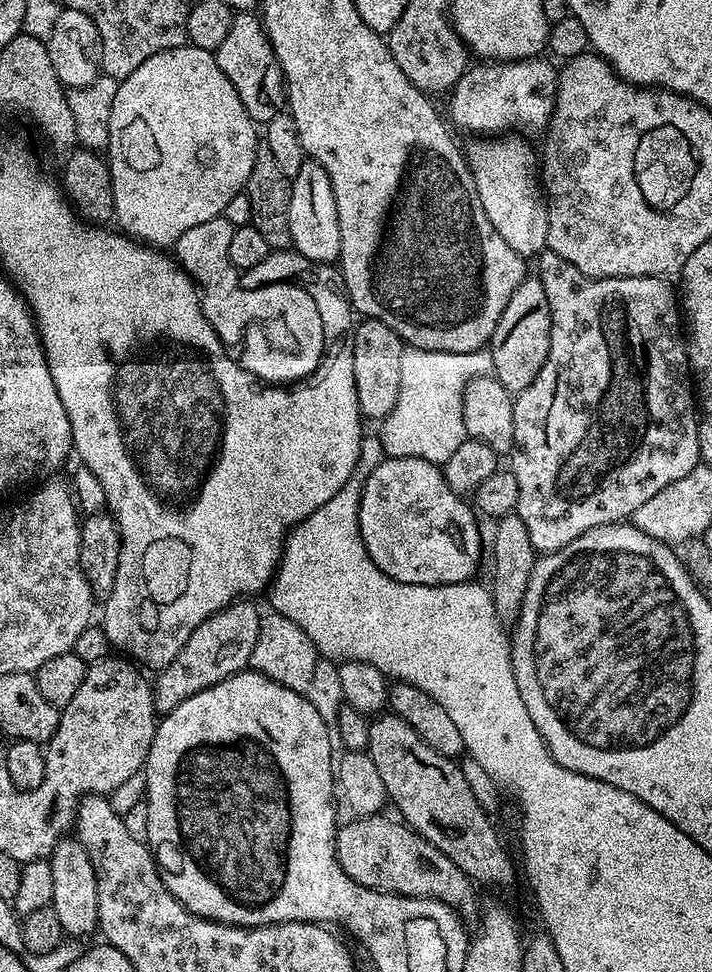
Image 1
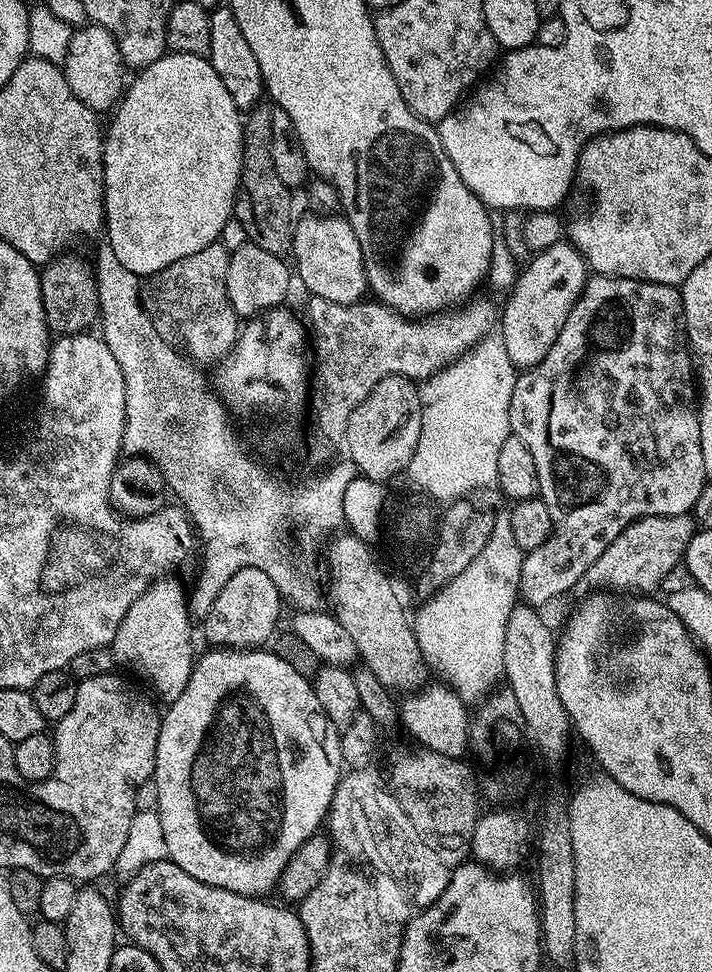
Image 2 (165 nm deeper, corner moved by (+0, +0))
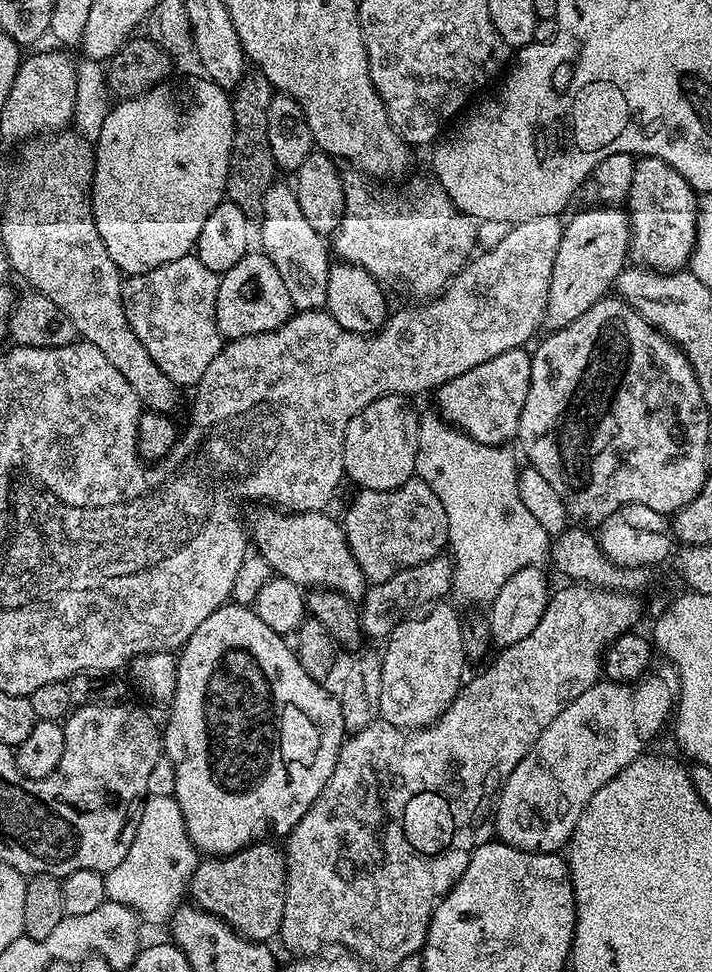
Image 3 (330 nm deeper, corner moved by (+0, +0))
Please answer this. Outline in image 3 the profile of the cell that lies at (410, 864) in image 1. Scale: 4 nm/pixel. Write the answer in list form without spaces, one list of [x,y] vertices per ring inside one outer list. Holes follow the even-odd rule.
[[[257,842],[229,856],[204,858],[190,881],[191,903],[225,920],[247,940],[272,942],[279,937],[288,889],[288,858],[269,842]]]

